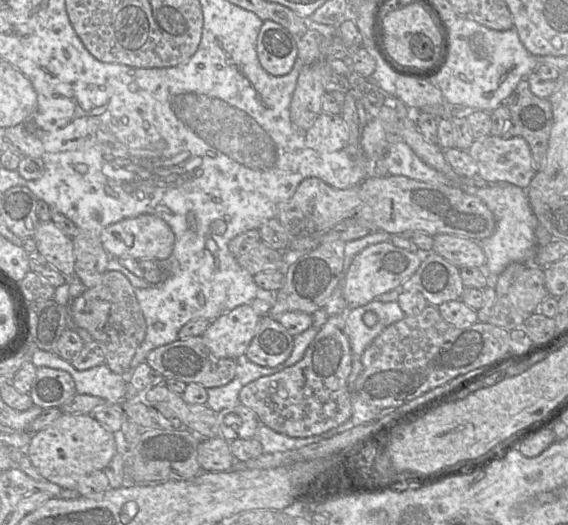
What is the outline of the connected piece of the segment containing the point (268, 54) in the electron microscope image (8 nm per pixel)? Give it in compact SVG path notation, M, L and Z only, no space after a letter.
M266 20L256 44L259 62L273 76L288 74L297 59L297 45L291 33L280 24Z

